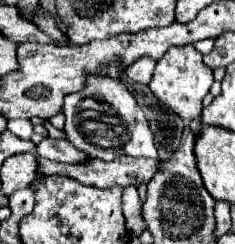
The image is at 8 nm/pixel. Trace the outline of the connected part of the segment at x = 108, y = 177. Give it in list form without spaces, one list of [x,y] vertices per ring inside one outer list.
[[[122,155],[110,163],[102,159],[88,159],[84,163],[68,165],[68,163],[52,163],[50,159],[38,157],[38,173],[42,175],[62,175],[76,179],[82,185],[92,187],[112,187],[112,185],[140,185],[142,181],[150,181],[158,171],[158,161],[144,157],[128,157]]]

